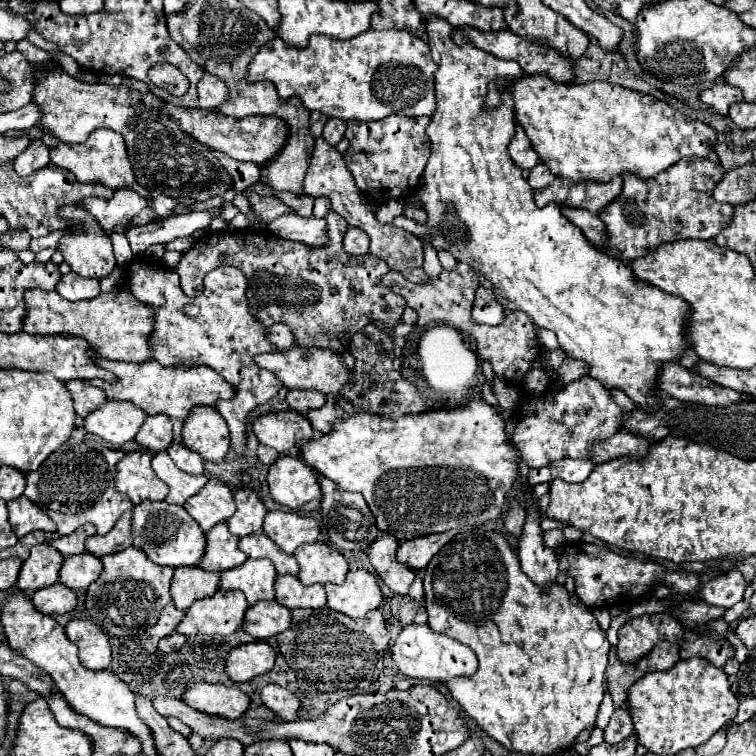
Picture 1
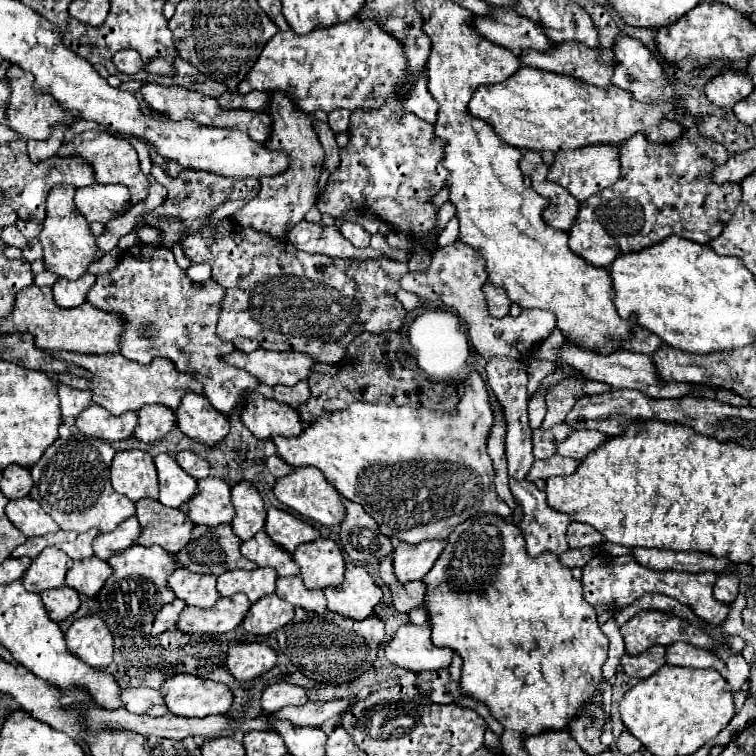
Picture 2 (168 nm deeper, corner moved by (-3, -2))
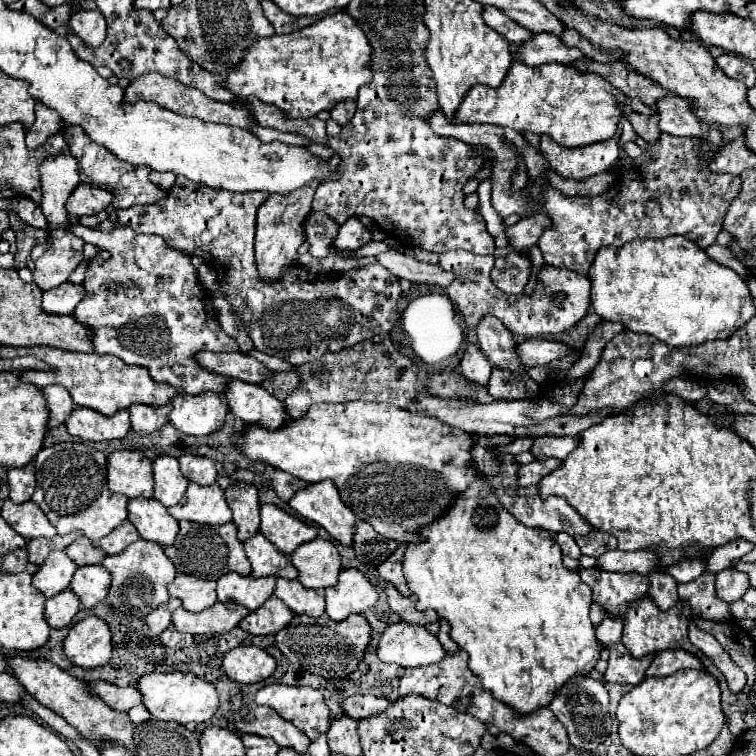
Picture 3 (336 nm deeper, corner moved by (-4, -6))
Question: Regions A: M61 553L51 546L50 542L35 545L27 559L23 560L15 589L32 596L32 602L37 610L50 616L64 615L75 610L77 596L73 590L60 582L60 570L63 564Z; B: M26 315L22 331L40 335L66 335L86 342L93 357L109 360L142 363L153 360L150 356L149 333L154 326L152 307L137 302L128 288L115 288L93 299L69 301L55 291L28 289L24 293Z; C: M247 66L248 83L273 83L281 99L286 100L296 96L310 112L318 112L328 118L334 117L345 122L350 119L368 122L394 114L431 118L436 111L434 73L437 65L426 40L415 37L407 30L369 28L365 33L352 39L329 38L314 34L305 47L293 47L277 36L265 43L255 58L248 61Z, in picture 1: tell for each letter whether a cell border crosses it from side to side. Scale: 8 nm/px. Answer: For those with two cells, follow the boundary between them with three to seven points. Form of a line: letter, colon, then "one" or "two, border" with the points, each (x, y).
A: two, border (59, 582), (39, 588), (31, 595)
B: one
C: one

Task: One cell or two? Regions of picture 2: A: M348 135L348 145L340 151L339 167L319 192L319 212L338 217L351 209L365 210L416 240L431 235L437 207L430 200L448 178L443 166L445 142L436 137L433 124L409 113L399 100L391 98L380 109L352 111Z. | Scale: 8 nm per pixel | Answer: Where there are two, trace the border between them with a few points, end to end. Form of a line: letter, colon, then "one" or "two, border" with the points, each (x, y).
A: one

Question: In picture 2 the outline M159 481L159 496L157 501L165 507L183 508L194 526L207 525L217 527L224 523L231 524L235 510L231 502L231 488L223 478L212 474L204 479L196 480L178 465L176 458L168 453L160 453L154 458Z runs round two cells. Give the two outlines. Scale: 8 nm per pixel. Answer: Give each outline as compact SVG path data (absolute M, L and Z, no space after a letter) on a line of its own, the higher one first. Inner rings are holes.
M160 453L154 458L154 464L159 481L157 501L160 501L160 504L165 507L181 508L196 495L198 480L182 470L175 456Z
M214 474L198 480L196 495L182 508L194 526L231 524L235 516L230 485Z

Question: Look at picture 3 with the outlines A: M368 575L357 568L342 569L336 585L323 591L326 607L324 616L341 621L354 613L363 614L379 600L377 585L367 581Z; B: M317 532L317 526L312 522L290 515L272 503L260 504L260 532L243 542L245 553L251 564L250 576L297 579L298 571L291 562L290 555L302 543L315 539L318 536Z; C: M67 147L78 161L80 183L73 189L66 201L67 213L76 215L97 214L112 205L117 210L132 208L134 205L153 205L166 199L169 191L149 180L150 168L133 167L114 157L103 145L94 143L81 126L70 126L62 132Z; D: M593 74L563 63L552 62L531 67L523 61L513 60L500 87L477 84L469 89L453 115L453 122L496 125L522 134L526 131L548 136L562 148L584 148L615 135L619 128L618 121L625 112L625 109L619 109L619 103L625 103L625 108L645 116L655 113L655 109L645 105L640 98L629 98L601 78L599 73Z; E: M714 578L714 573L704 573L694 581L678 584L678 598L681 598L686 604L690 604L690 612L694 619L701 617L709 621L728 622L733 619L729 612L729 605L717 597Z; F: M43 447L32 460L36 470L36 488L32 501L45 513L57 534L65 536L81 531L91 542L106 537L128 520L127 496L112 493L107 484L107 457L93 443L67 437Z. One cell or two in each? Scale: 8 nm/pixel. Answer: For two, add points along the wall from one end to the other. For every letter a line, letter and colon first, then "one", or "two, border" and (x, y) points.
A: one
B: two, border (259, 532), (274, 544), (289, 556)
C: two, border (80, 182), (104, 187), (113, 197), (111, 204)
D: one
E: one
F: one

